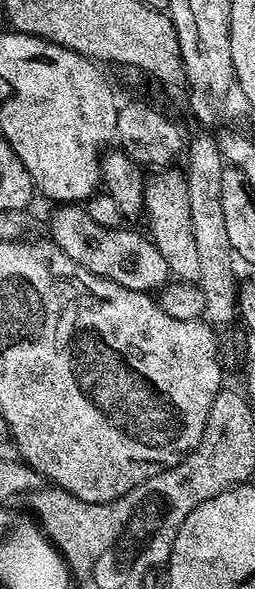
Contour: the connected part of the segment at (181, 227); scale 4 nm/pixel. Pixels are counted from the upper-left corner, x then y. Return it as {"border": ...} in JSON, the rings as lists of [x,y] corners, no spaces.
{"border":[[[170,167],[157,171],[145,185],[144,220],[149,220],[148,236],[153,246],[167,259],[170,274],[178,281],[196,283],[199,279],[199,254],[195,252],[195,239],[191,235],[190,204],[187,201],[187,183],[184,172]]]}

